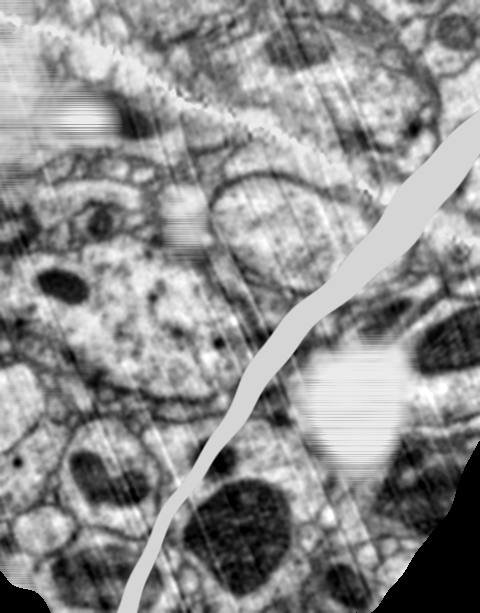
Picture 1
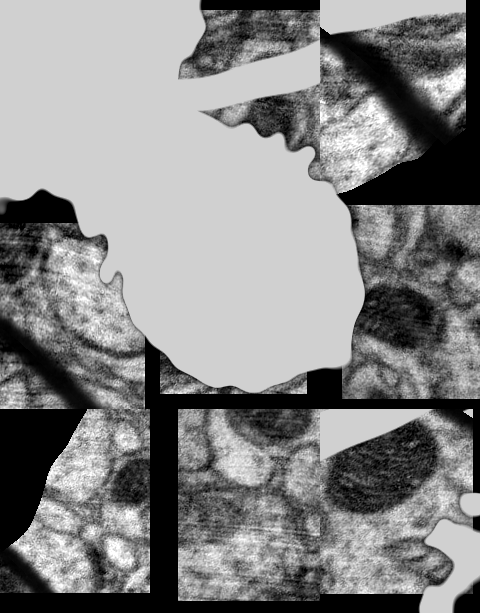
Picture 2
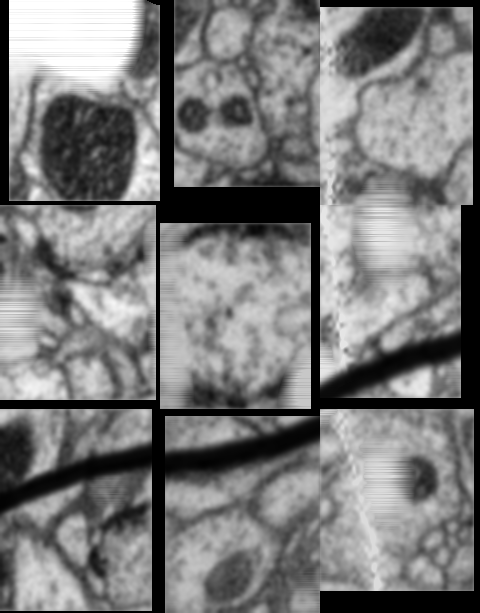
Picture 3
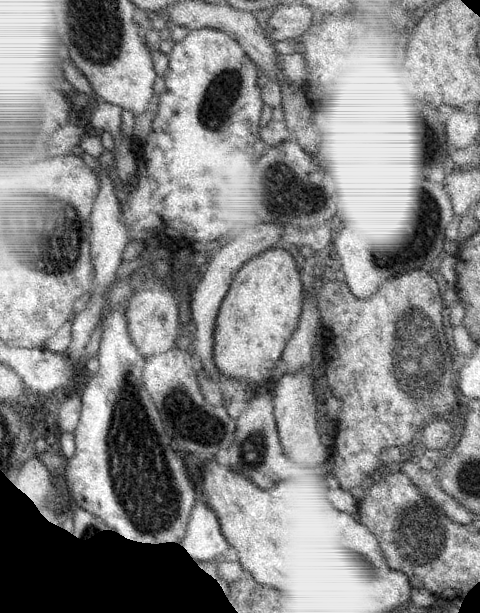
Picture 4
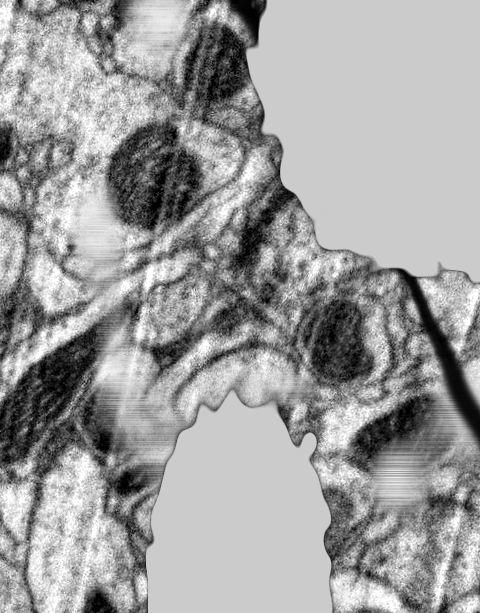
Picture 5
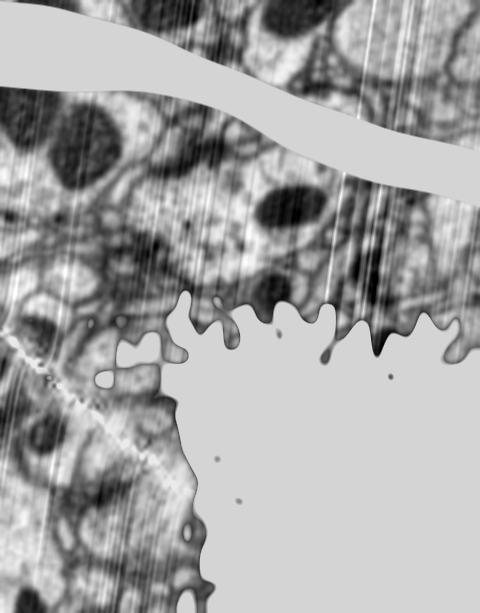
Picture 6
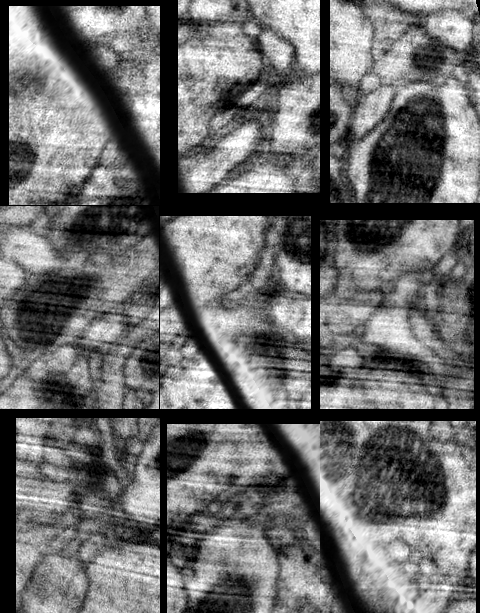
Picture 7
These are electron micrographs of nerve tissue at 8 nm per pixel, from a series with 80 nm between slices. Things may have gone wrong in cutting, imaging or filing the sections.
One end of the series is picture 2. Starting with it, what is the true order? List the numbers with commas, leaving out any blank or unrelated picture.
2, 5, 4, 6, 7, 1, 3

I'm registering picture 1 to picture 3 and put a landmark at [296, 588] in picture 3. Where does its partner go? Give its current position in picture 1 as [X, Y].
[262, 0]

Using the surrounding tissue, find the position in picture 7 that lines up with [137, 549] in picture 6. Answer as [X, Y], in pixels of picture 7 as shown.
[182, 58]

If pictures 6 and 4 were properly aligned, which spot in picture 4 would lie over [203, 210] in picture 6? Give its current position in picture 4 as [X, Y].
[170, 182]

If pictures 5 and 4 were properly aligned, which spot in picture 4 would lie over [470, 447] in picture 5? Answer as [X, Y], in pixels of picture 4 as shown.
[455, 183]

